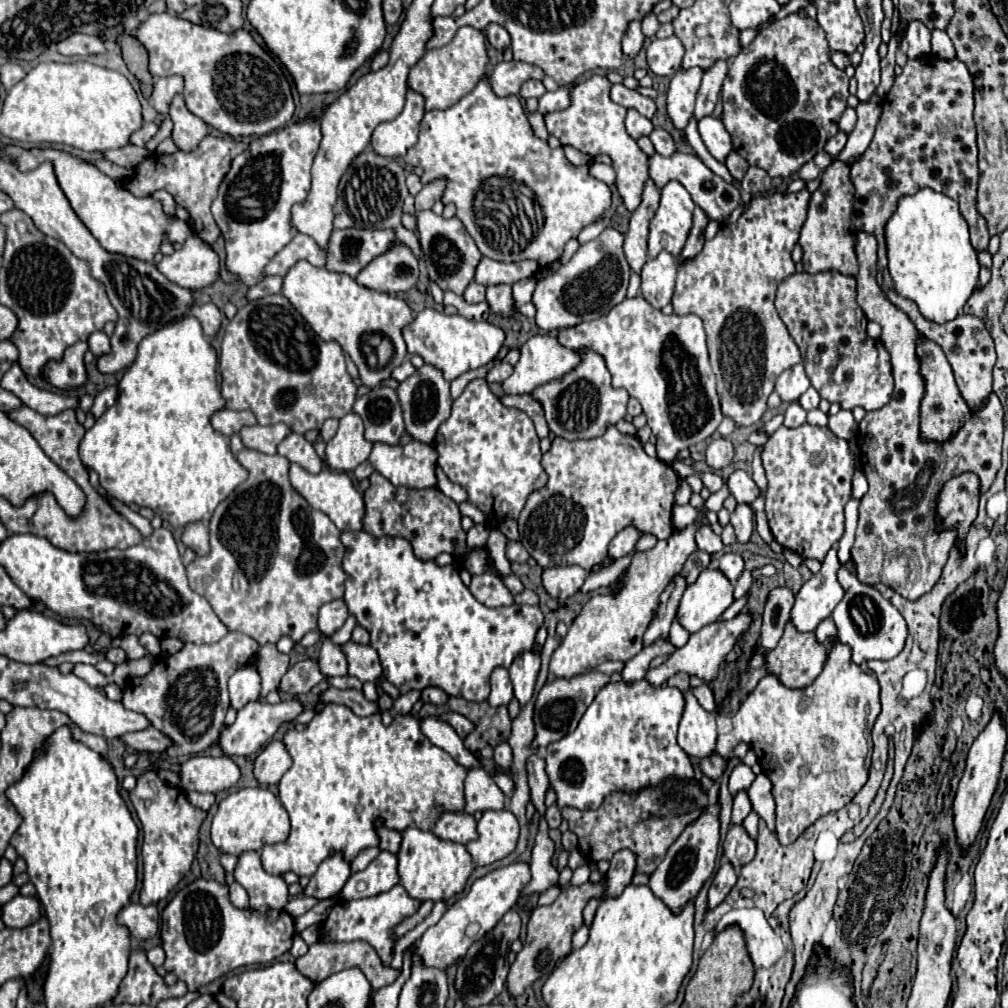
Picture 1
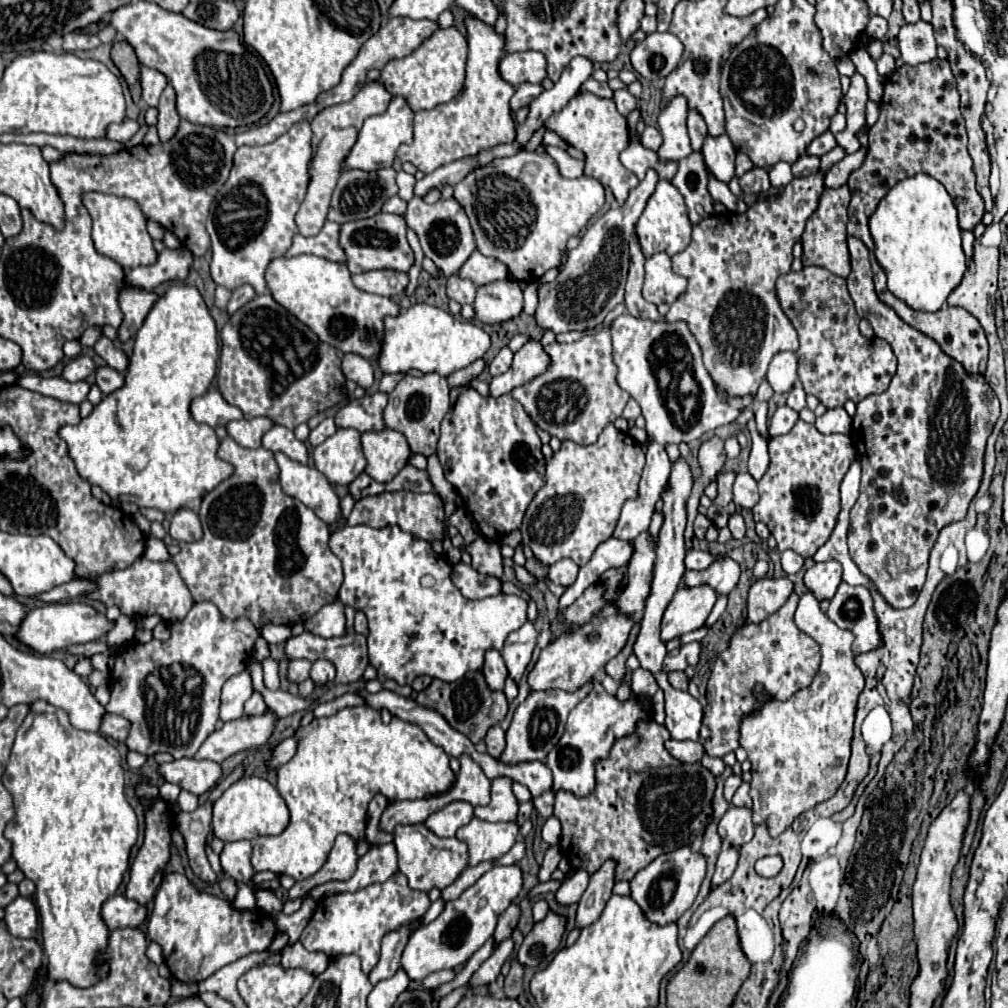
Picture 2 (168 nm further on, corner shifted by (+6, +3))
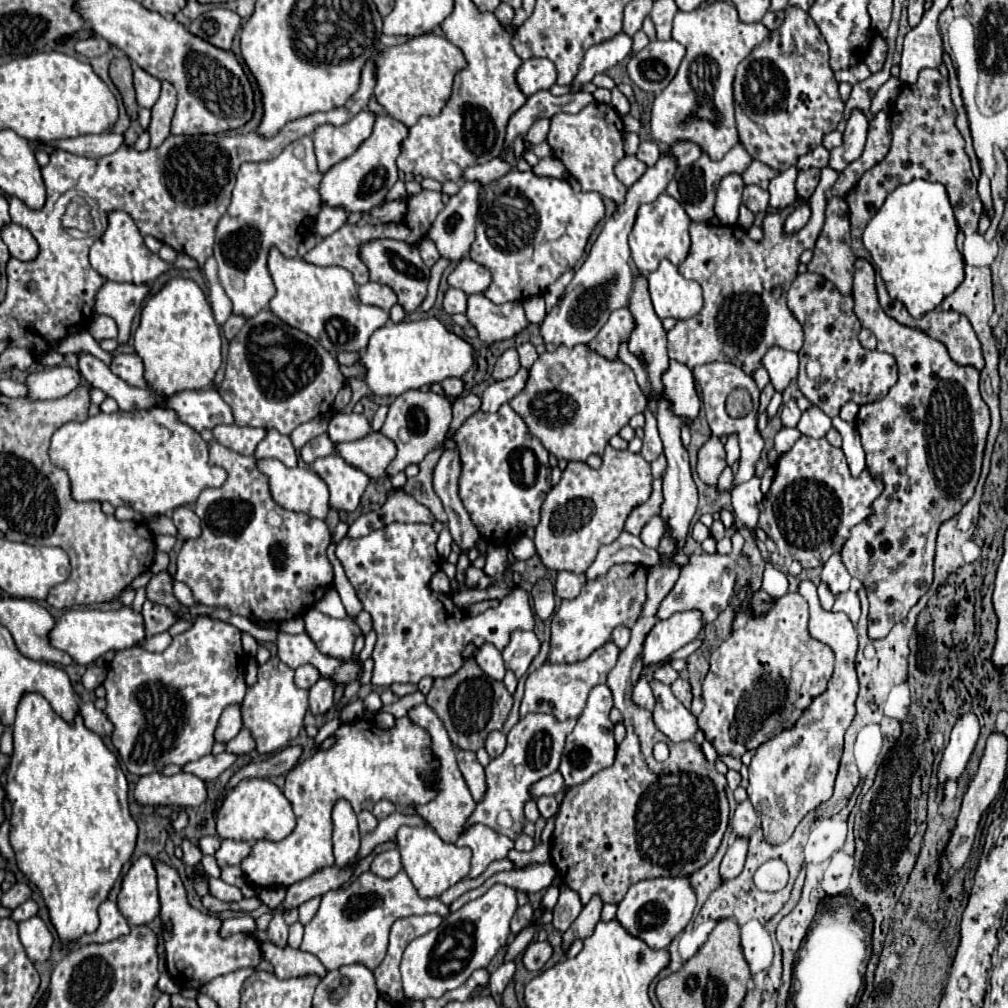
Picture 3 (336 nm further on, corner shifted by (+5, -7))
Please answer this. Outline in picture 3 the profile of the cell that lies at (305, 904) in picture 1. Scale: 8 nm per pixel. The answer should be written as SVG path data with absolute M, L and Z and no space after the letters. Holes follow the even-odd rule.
M387 849L375 855L371 861L371 871L379 877L393 877L401 869L401 855L397 849Z

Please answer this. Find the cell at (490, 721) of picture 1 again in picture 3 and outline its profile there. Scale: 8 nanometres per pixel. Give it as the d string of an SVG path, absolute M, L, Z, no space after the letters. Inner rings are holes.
M469 657L467 663L463 663L463 667L455 675L451 675L451 679L435 681L433 689L427 695L427 705L433 707L437 715L443 719L449 737L457 749L477 751L483 747L491 731L503 727L511 711L513 697L501 681L495 681L489 675L485 675L475 663L475 659Z

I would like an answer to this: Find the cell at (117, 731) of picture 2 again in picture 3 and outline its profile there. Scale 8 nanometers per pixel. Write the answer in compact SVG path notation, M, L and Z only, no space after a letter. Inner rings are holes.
M81 703L81 715L85 719L85 727L99 733L101 737L109 737L113 733L113 723L109 721L109 717L105 715L105 711L95 709L95 705L89 703Z

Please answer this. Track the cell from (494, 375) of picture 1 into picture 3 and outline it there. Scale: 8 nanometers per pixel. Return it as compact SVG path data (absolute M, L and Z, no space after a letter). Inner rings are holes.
M507 349L495 363L495 371L493 371L493 377L497 381L501 379L509 379L513 377L517 371L519 371L519 357L517 357L517 349Z

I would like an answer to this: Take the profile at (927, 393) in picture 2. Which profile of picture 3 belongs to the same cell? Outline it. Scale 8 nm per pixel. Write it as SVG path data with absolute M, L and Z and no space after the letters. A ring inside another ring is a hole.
M857 259L855 261L855 285L853 285L853 299L855 299L855 315L859 317L861 325L869 331L875 333L877 337L877 349L879 351L885 351L885 353L891 353L897 361L897 367L899 367L899 379L897 383L891 387L891 391L879 399L879 401L873 401L873 403L865 403L859 407L859 413L857 413L857 431L861 435L861 445L865 449L865 455L867 455L867 469L873 473L873 475L881 475L883 481L885 481L885 493L879 495L879 499L873 503L873 509L875 513L871 517L867 517L863 523L855 525L851 529L851 537L847 539L847 543L843 545L841 549L841 559L847 567L847 571L851 573L851 577L857 577L859 581L863 581L863 587L867 591L867 597L869 597L869 627L867 627L867 635L869 639L883 639L891 627L899 621L903 621L909 613L909 609L919 601L919 597L923 593L929 591L931 583L933 583L933 555L935 555L935 537L937 537L937 529L939 525L945 521L945 519L951 519L953 515L957 515L961 511L961 507L973 497L973 491L975 491L975 485L977 485L977 479L979 479L979 473L981 473L981 459L983 459L983 449L985 449L985 437L987 437L987 431L989 431L989 409L987 405L983 403L981 395L979 395L979 371L971 365L957 365L949 353L947 353L947 347L929 337L927 333L919 331L919 329L913 329L913 327L907 327L907 325L901 325L897 323L893 317L889 317L879 301L877 301L877 291L875 291L875 271L873 271L873 265L865 259Z

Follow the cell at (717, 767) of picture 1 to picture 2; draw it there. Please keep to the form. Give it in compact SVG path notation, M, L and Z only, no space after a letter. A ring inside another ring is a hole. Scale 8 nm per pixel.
M792 593L790 599L766 621L754 625L742 625L730 639L730 647L722 651L712 667L708 681L704 719L700 729L700 741L710 757L724 757L738 747L738 725L740 717L760 705L754 699L754 687L758 683L770 697L780 701L790 699L802 687L808 687L820 667L820 647L818 643L802 633L794 623L794 611L798 605L798 595Z

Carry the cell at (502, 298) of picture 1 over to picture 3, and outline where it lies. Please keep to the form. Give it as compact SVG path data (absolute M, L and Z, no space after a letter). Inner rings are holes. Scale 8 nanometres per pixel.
M481 293L469 295L465 315L469 323L477 329L479 339L485 343L511 339L529 325L519 301L495 305Z

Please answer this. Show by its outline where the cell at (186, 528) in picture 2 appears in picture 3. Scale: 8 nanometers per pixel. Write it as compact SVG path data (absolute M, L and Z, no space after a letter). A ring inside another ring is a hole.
M177 507L171 513L171 519L183 539L195 539L201 535L201 521L191 507Z

